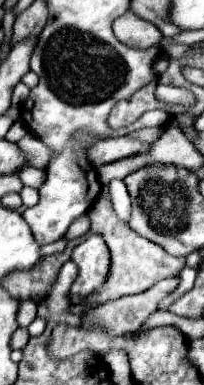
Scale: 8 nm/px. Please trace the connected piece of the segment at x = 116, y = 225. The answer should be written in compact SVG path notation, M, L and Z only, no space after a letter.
M102 194L98 198L94 202L94 206L90 208L90 212L88 212L88 218L92 220L92 226L90 226L92 232L88 232L88 234L104 236L104 242L106 242L106 246L110 250L110 274L108 274L106 282L94 294L84 298L84 304L92 304L92 308L94 308L94 306L102 306L102 304L106 304L110 300L122 298L126 294L136 294L132 290L146 290L146 288L154 286L156 282L160 282L164 278L170 278L172 274L178 274L184 268L186 258L172 256L162 246L142 238L130 226L122 224L116 218L109 200Z

